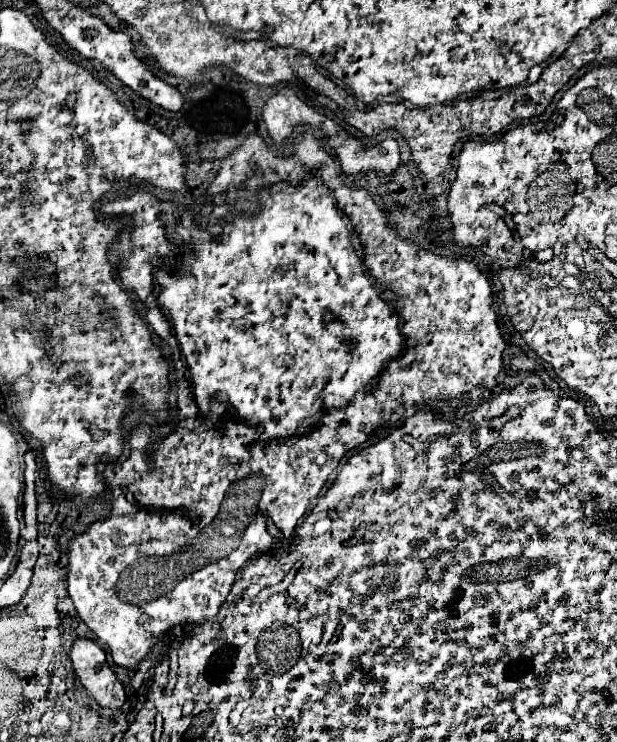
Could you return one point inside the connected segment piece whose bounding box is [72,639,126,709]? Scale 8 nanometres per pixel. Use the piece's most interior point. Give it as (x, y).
(89, 659)

